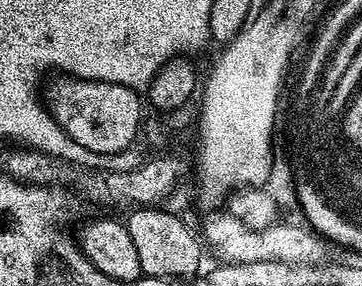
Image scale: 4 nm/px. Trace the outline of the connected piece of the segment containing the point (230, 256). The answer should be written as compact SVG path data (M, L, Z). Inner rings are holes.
M215 214L207 222L208 247L215 246L222 261L227 264L242 262L293 262L296 265L310 265L322 261L326 245L313 231L306 227L276 224L262 236L252 232L242 217L231 214Z

